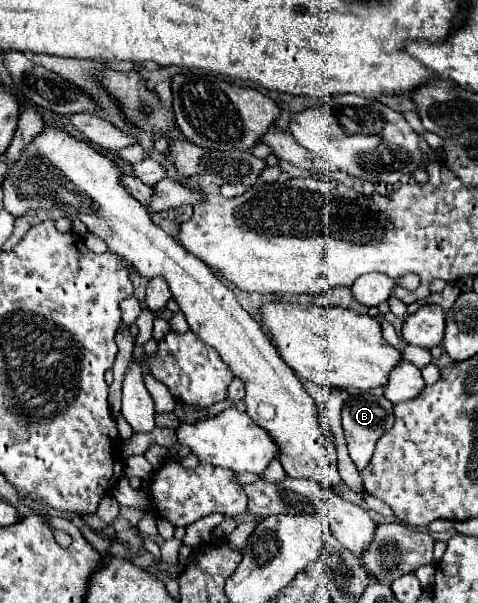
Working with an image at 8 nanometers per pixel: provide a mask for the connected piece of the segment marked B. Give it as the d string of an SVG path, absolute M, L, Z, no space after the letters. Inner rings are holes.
M361 392L361 394L355 394L349 400L345 400L345 404L341 408L341 418L343 418L343 430L345 430L349 456L355 462L355 466L359 470L363 470L367 466L367 462L371 460L375 442L383 436L387 426L391 428L393 404L385 396L377 396L377 394L371 394L371 392Z

